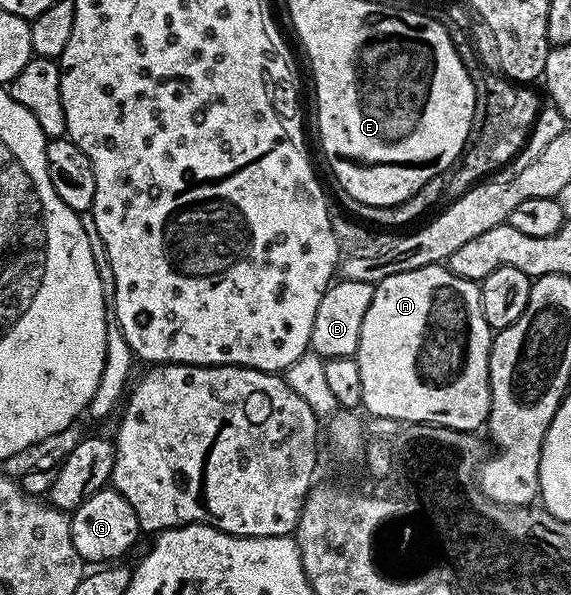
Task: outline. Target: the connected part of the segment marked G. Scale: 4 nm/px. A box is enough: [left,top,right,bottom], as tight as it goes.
[70,489,140,565]

